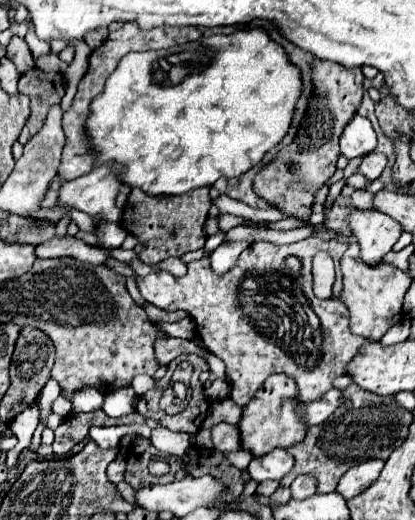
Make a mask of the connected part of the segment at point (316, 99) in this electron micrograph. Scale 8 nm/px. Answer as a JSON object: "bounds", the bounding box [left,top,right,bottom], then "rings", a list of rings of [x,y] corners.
{"bounds":[252,59,364,223],"rings":[[[314,59],[310,69],[314,93],[308,101],[306,115],[294,141],[288,147],[282,147],[276,159],[264,165],[252,181],[252,189],[258,197],[280,209],[286,219],[298,219],[304,223],[310,221],[310,207],[314,205],[316,193],[336,171],[336,161],[340,155],[338,139],[346,123],[356,115],[364,93],[364,75],[358,67],[348,69],[334,61]]]}

